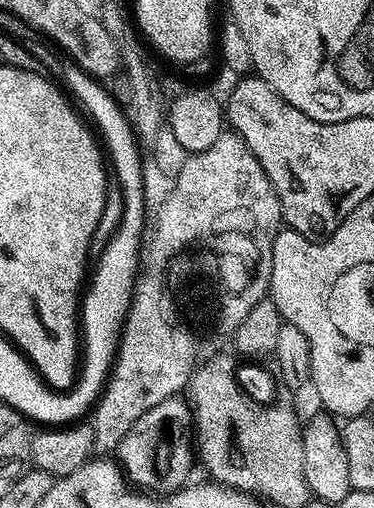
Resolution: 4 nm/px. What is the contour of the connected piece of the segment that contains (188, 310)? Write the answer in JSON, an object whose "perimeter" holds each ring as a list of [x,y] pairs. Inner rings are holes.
{"perimeter":[[[233,131],[223,132],[222,137],[212,143],[212,147],[208,147],[199,153],[189,154],[183,167],[180,168],[178,177],[175,177],[174,181],[175,186],[172,189],[172,193],[156,209],[158,218],[155,221],[153,218],[152,228],[149,230],[142,246],[140,264],[138,266],[138,280],[134,283],[134,297],[130,301],[130,311],[126,315],[126,323],[122,326],[120,340],[116,345],[116,360],[100,394],[100,400],[92,409],[92,414],[94,413],[94,418],[92,418],[94,448],[102,455],[109,454],[106,453],[109,449],[110,452],[117,450],[118,444],[122,441],[122,436],[134,426],[136,419],[140,419],[140,415],[144,415],[152,407],[164,403],[164,399],[179,396],[189,386],[190,379],[194,376],[198,366],[203,364],[204,359],[209,358],[215,352],[215,350],[213,351],[214,344],[217,341],[224,340],[225,337],[226,340],[233,338],[235,331],[240,327],[240,323],[244,323],[248,311],[252,311],[252,307],[256,307],[256,303],[267,300],[270,291],[274,241],[284,225],[282,204],[278,201],[276,191],[272,187],[264,167],[260,167],[256,155],[252,155],[252,151],[248,148],[245,141]]]}

